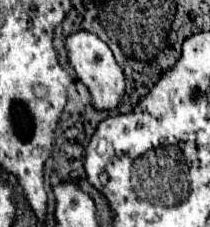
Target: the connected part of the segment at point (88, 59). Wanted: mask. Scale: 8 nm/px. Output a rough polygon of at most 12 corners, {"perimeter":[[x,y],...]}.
{"perimeter":[[90,31],[64,41],[96,109],[116,109],[124,73]]}

